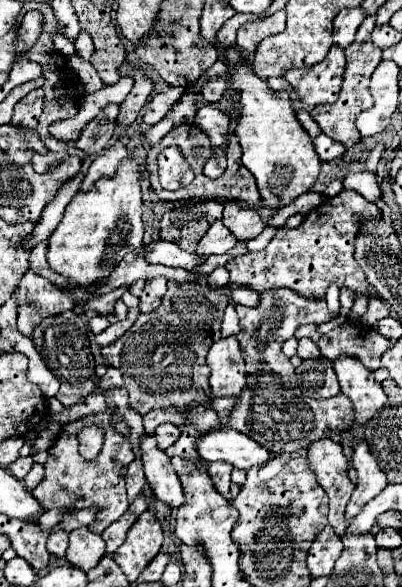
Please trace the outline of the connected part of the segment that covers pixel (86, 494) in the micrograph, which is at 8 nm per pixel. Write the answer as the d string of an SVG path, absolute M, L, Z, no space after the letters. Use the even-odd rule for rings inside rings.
M105 409L103 413L89 415L79 421L63 425L61 435L57 437L55 445L49 449L49 457L45 463L45 477L39 483L39 487L33 491L33 495L35 495L35 499L39 499L39 503L45 509L59 507L59 509L69 509L69 511L73 509L75 511L75 509L95 507L98 509L98 513L94 522L88 527L91 531L101 535L113 521L117 521L129 509L129 501L125 495L125 475L127 475L127 467L133 459L135 459L135 455L133 455L131 443L113 429L111 411ZM87 425L103 425L105 427L103 449L91 461L85 461L77 451L77 445L79 445L77 431Z

